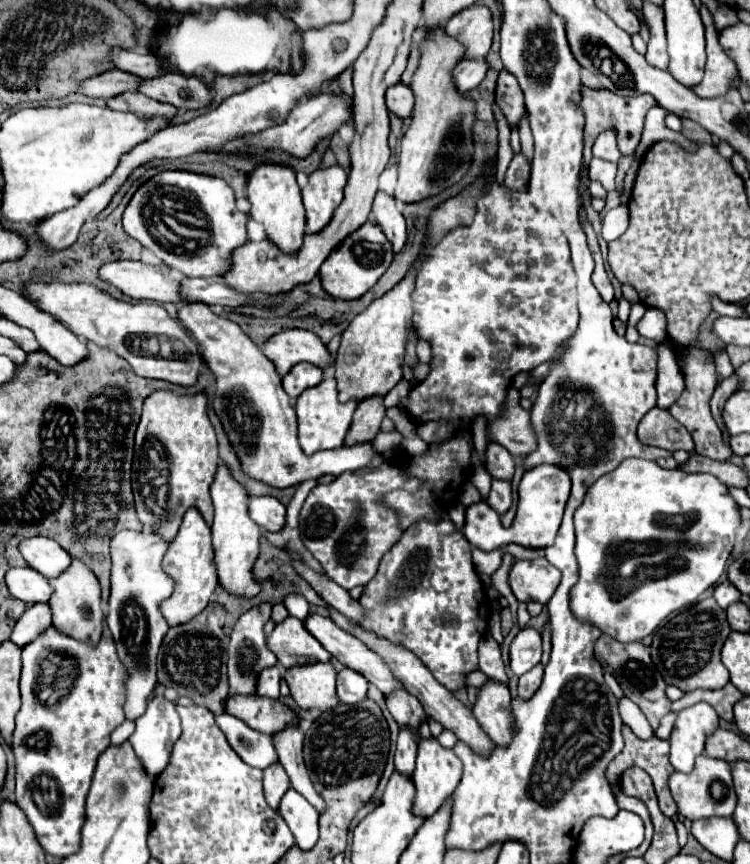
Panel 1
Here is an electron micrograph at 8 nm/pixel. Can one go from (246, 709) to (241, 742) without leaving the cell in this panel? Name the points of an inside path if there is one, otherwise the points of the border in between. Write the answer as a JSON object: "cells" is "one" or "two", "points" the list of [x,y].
{"cells":"two","points":[[225,712],[229,712],[231,715],[238,717],[239,719],[241,719],[241,721],[247,723],[247,725],[249,725],[251,729],[273,736]]}

